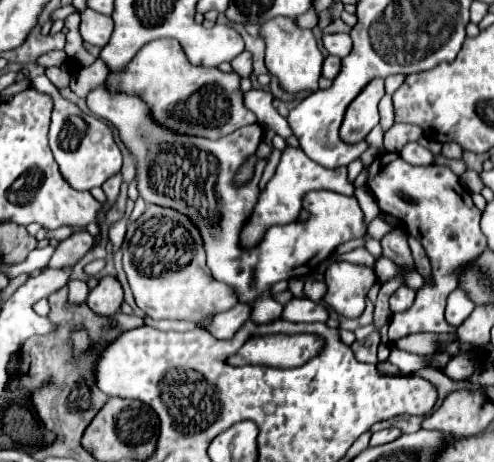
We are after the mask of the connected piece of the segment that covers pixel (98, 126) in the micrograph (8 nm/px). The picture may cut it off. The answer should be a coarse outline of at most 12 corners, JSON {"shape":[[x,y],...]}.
{"shape":[[52,99],[50,149],[74,189],[100,187],[122,167],[112,129],[64,99]]}

